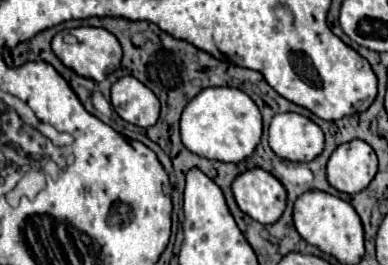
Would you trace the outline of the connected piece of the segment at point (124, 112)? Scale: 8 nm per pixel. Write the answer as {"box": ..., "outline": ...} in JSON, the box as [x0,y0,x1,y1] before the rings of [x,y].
{"box":[112,76,160,126],"outline":[[[124,76],[112,86],[112,106],[116,114],[136,126],[154,126],[160,114],[160,100],[134,76]]]}

